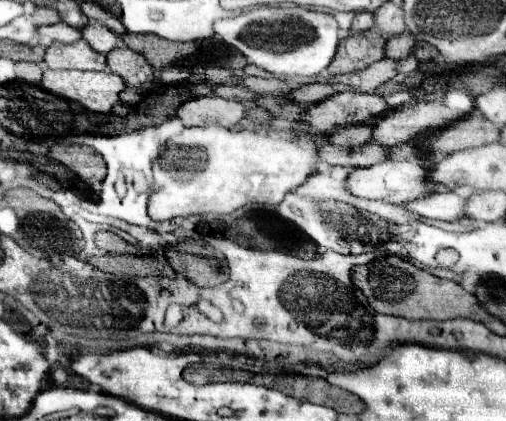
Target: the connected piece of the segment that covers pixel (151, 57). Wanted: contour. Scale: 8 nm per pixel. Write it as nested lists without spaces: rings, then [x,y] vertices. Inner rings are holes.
[[[125,33],[121,37],[125,45],[133,51],[139,51],[145,55],[145,59],[153,65],[153,69],[163,69],[165,65],[175,63],[181,57],[187,57],[195,45],[191,43],[171,43],[167,39],[155,37],[155,35],[131,35]]]

